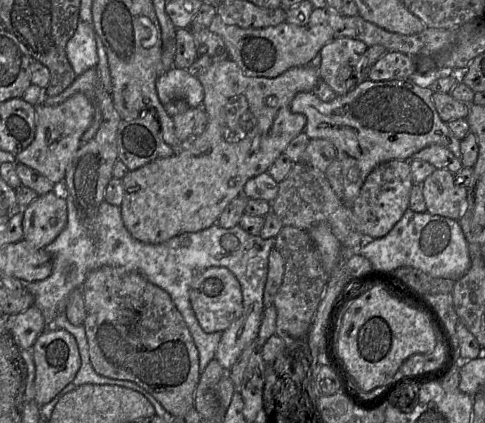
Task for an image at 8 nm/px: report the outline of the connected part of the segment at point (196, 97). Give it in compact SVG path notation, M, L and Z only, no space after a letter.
M172 67L160 74L156 81L158 97L162 105L183 99L190 108L202 107L204 89L197 76L186 69Z

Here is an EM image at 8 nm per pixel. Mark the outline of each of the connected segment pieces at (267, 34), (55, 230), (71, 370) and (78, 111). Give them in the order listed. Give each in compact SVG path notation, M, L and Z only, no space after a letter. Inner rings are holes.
M314 8L308 23L296 26L287 22L266 28L241 28L225 24L217 14L209 28L220 36L233 60L247 76L275 78L293 67L306 66L322 47L334 39L334 33L327 19L325 8Z
M54 191L38 196L22 209L23 239L35 248L44 248L67 224L67 202Z
M47 328L40 334L31 351L35 364L34 402L42 406L49 403L73 381L81 366L81 358L74 336L64 329L57 328Z
M76 93L59 105L47 106L39 102L35 106L36 134L33 142L16 155L17 163L36 170L52 183L64 180L66 169L81 146L81 138L94 120L93 102L83 93Z

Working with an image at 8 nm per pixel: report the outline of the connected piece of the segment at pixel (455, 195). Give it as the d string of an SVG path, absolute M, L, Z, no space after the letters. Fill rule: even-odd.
M436 169L422 183L426 211L453 220L459 220L466 210L467 187L455 183L455 175L445 169Z

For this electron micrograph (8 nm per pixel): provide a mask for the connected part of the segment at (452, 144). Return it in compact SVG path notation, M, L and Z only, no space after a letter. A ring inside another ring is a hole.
M365 79L345 95L338 95L330 102L321 101L312 91L299 92L290 104L293 113L306 116L304 133L310 139L330 141L336 149L336 159L342 165L344 179L343 202L351 205L371 171L381 163L390 160L411 161L411 156L430 145L441 145L461 159L460 140L442 121L432 101L430 87L421 87L411 79L372 81Z

